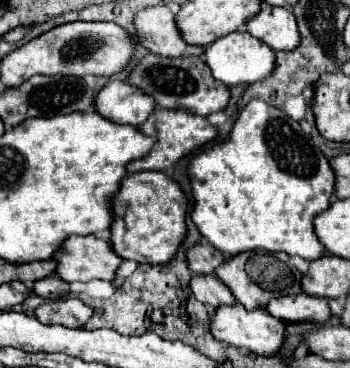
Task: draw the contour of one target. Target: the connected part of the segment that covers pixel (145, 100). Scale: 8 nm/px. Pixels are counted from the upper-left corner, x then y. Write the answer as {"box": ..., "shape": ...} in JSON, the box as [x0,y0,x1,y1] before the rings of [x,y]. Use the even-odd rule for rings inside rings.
{"box":[96,81,156,125],"shape":[[[110,81],[96,95],[96,111],[106,119],[124,125],[140,125],[156,109],[150,95],[142,95],[138,87],[124,81]]]}

